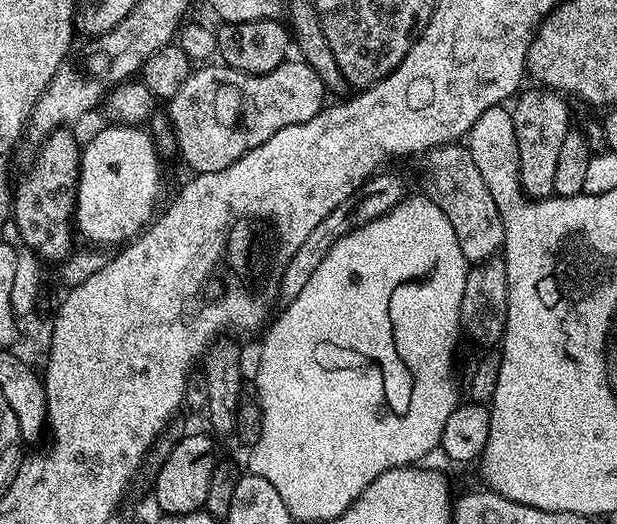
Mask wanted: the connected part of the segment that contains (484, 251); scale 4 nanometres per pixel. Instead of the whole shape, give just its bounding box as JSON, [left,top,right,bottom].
[423,142,505,265]

